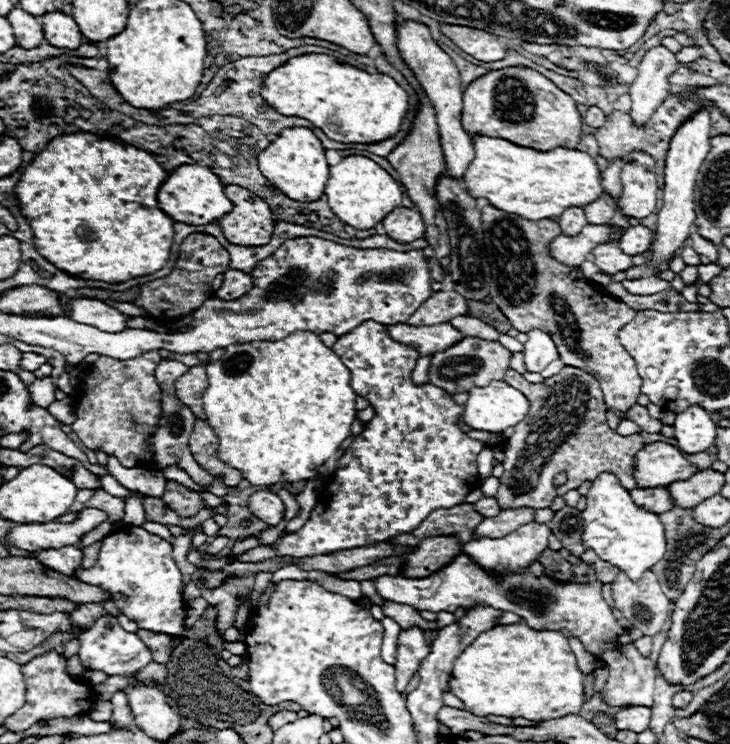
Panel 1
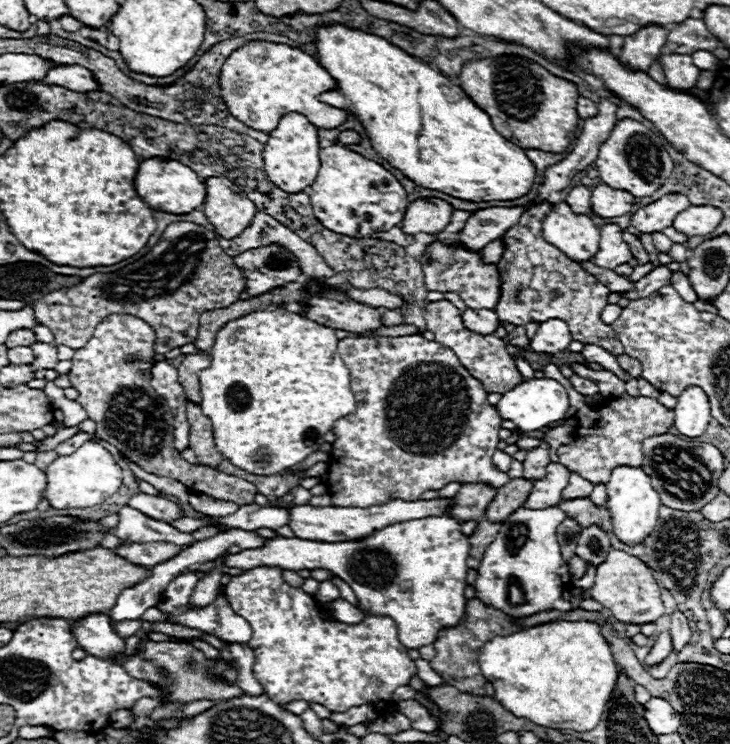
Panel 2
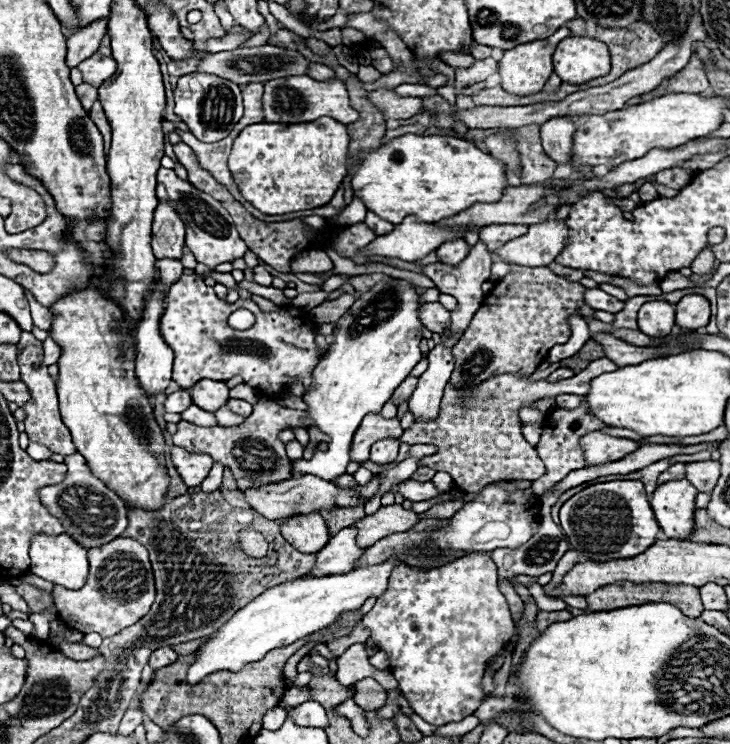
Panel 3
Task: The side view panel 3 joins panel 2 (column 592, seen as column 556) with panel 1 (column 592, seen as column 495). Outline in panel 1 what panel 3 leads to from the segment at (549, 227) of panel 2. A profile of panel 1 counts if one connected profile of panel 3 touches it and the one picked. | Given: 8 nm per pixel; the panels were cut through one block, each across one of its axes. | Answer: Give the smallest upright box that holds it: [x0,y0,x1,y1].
[592,242,632,274]

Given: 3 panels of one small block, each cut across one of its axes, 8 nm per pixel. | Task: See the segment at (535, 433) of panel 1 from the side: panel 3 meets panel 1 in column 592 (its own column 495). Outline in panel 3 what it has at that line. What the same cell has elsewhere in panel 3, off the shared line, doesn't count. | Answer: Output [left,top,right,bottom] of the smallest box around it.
[400,358,618,492]

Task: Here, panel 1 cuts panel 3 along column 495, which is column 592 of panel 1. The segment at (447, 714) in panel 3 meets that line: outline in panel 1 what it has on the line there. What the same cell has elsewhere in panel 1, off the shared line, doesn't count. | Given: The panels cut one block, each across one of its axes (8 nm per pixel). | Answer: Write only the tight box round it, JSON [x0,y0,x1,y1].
[374,552,656,706]

